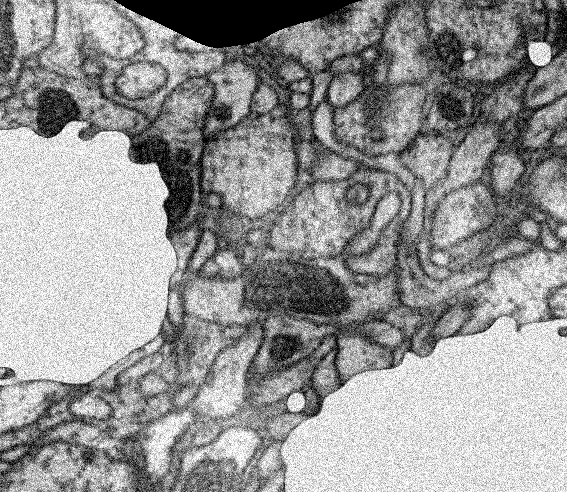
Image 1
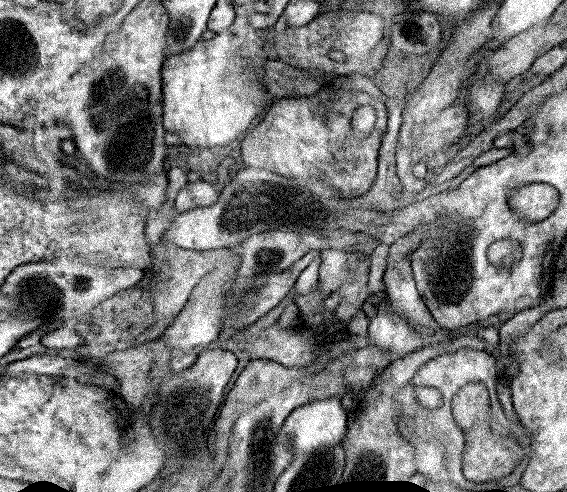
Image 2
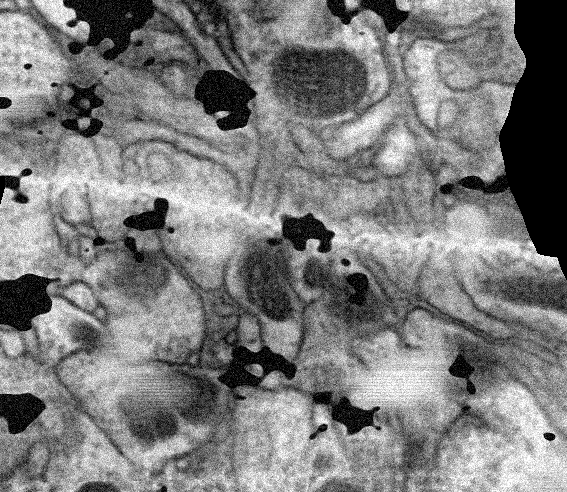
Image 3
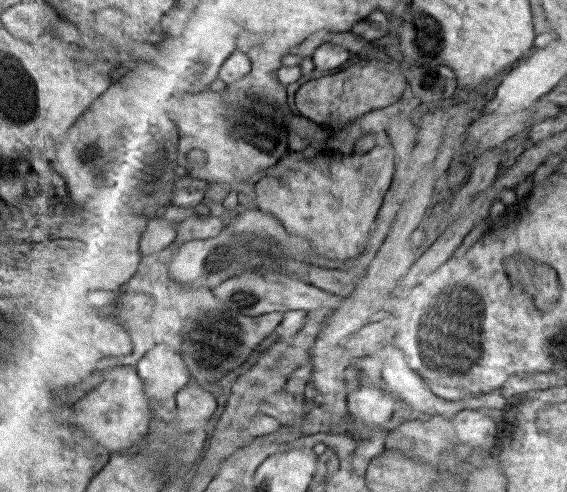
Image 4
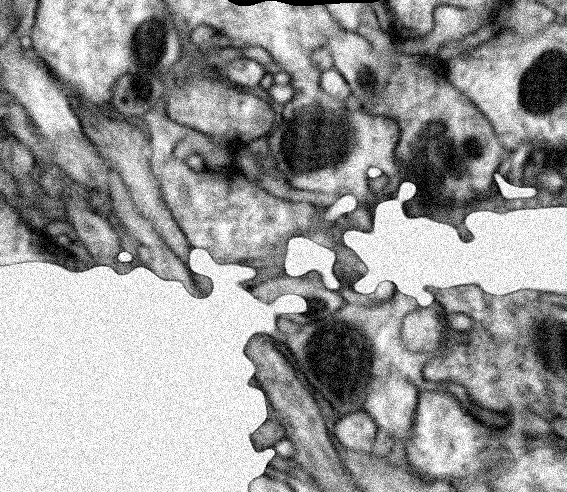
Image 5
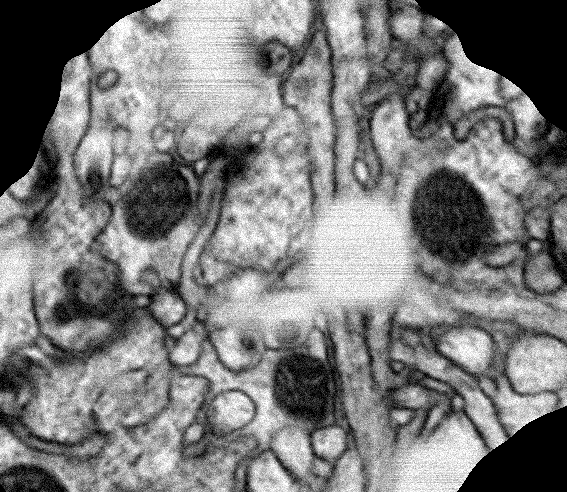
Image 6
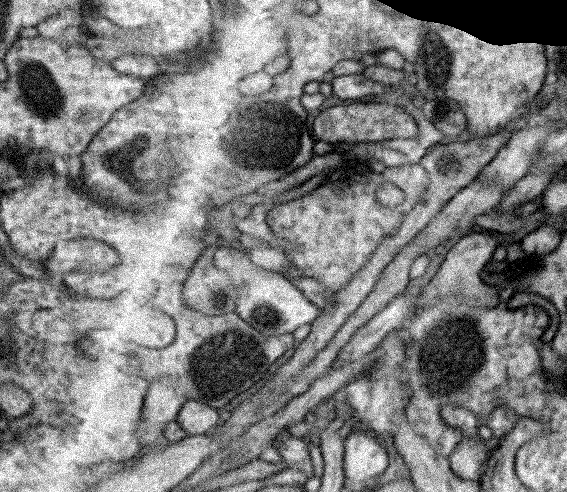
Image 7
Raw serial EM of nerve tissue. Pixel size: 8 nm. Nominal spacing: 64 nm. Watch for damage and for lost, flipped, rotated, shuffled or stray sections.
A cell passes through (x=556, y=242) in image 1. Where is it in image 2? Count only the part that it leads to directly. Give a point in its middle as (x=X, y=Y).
(x=519, y=142)

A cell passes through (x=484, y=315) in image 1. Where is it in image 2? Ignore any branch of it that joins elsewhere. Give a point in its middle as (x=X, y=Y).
(x=451, y=266)

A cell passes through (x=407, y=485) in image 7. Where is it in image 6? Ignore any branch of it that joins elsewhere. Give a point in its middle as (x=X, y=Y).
(x=536, y=362)

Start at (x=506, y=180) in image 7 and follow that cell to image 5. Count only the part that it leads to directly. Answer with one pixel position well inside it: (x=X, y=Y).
(x=47, y=107)

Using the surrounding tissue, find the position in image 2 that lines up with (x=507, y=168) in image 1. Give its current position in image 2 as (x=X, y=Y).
(x=487, y=88)

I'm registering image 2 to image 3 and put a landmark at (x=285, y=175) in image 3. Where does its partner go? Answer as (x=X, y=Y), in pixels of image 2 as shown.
(x=368, y=236)

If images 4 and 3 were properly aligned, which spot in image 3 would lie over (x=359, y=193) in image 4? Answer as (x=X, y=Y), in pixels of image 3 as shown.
(x=174, y=179)

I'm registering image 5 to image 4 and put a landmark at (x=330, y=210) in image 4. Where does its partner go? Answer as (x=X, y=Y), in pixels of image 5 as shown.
(x=227, y=222)

